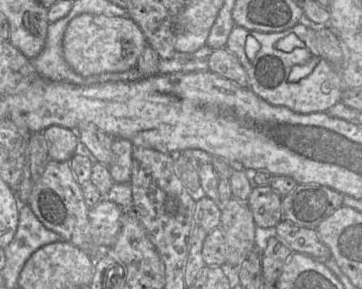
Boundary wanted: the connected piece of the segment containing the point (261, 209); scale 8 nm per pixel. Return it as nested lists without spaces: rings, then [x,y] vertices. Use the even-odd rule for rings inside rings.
[[[254,185],[247,203],[257,227],[275,229],[282,221],[282,198],[270,185]]]

